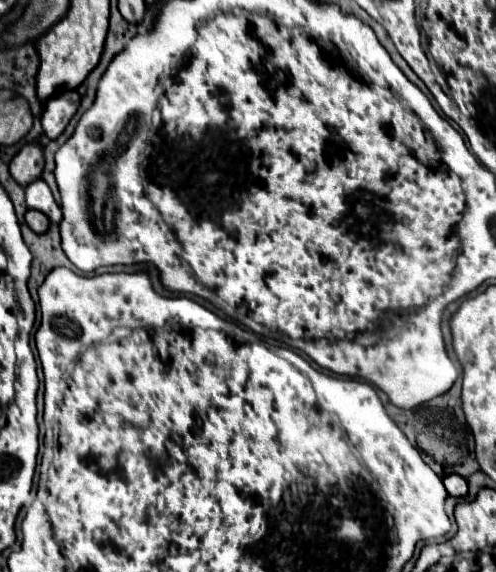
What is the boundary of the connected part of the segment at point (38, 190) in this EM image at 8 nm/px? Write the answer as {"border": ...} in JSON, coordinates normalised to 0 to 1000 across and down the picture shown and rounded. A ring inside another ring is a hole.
{"border":[[[75,313],[71,320],[50,327],[50,344],[54,344],[54,362],[83,369],[87,376],[99,379],[103,390],[119,390],[123,386],[123,365],[111,355],[99,327],[91,323],[91,316]]]}

